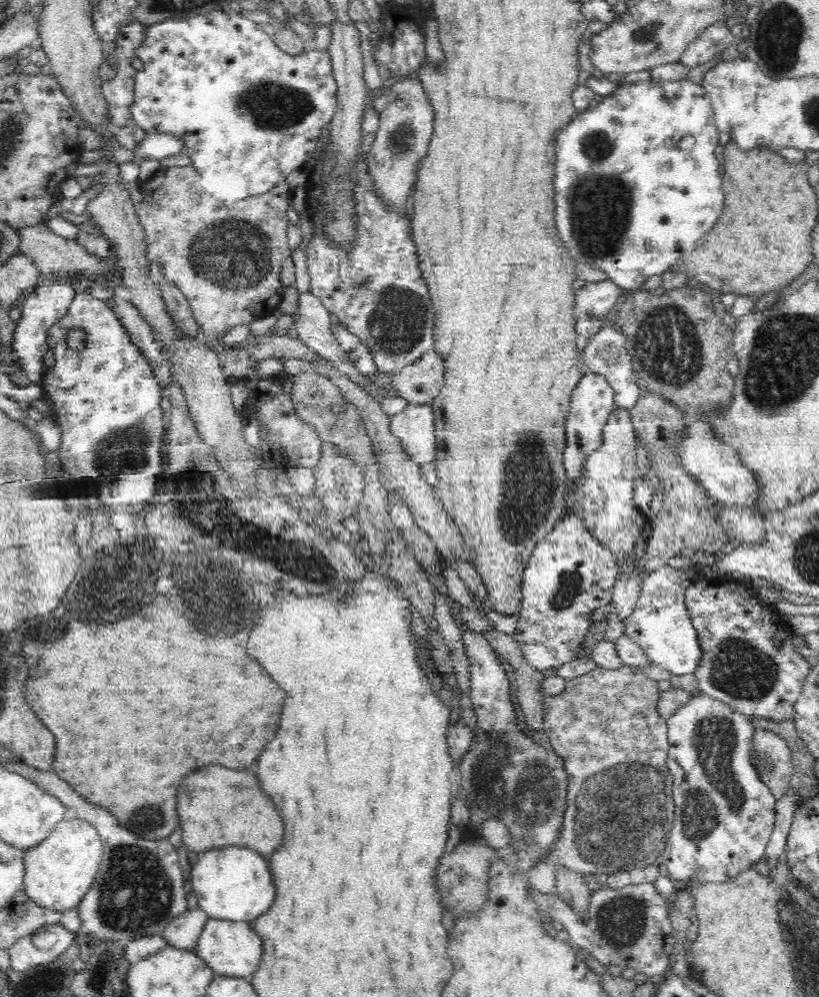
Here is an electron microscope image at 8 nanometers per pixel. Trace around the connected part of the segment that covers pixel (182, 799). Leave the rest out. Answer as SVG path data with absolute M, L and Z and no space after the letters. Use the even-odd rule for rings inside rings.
M206 766L196 774L186 776L178 790L178 818L182 826L182 840L186 850L204 852L224 846L244 846L256 852L274 852L284 836L282 816L274 808L274 802L260 788L254 772L234 772L224 766ZM224 820L224 840L222 840Z

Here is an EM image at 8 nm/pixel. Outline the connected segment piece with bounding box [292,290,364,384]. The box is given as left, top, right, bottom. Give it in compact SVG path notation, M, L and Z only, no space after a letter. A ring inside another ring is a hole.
M311 290L299 293L298 311L292 328L298 332L298 339L306 343L322 358L347 374L355 383L364 384L364 375L356 369L340 346L330 325L330 314L323 302Z

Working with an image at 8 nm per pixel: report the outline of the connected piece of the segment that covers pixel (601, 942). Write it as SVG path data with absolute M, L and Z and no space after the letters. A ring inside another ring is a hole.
M632 884L620 889L603 887L591 892L586 915L578 914L559 895L540 895L530 886L541 916L556 920L567 932L573 947L583 950L600 964L634 969L654 980L662 977L672 965L674 929L668 919L669 899L658 895L653 884Z

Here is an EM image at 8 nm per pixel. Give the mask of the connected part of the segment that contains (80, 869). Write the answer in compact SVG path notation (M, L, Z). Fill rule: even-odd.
M62 820L40 844L24 851L23 888L40 907L66 912L78 906L94 882L102 860L102 842L86 820Z

